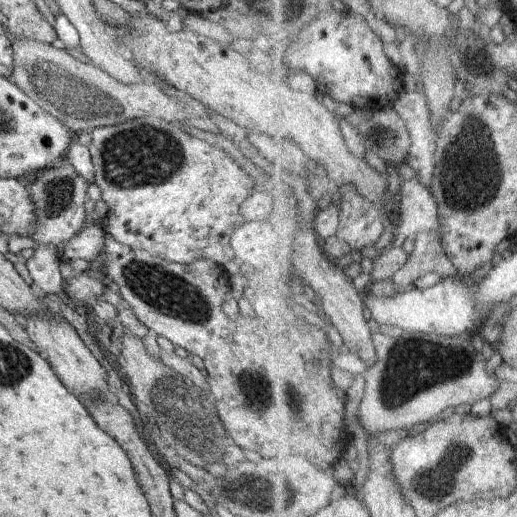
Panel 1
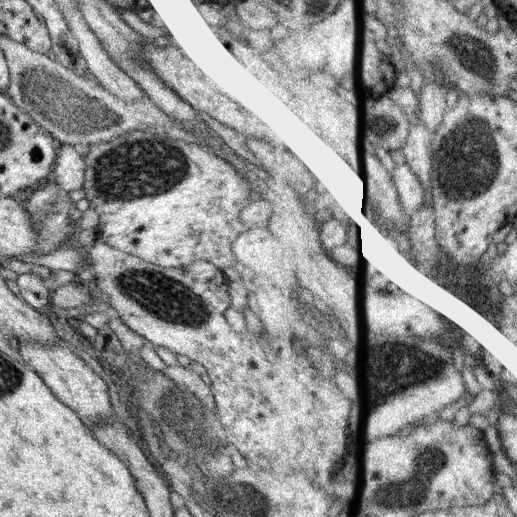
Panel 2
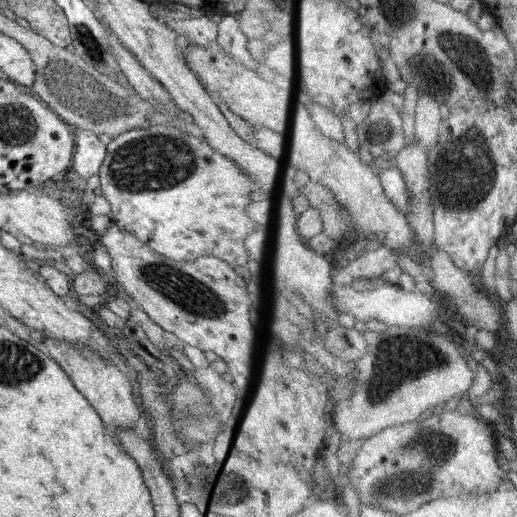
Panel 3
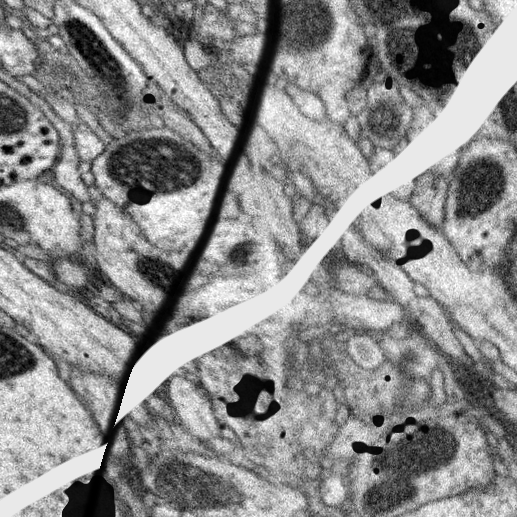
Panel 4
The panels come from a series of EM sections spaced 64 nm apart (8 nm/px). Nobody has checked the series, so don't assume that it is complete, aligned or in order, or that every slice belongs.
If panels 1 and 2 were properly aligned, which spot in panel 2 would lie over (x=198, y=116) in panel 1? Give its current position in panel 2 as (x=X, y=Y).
(x=198, y=125)

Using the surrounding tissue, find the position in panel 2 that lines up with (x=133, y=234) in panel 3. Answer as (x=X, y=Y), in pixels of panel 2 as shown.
(x=115, y=243)

